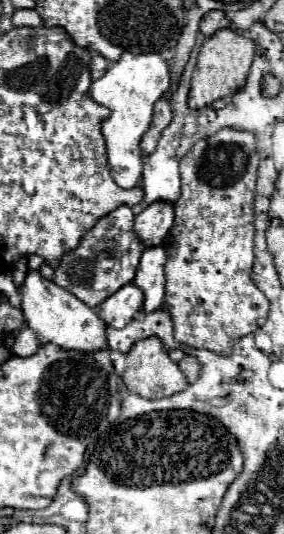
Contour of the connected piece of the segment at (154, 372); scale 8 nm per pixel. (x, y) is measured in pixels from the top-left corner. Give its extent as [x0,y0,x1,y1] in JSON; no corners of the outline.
[122,336,188,400]

